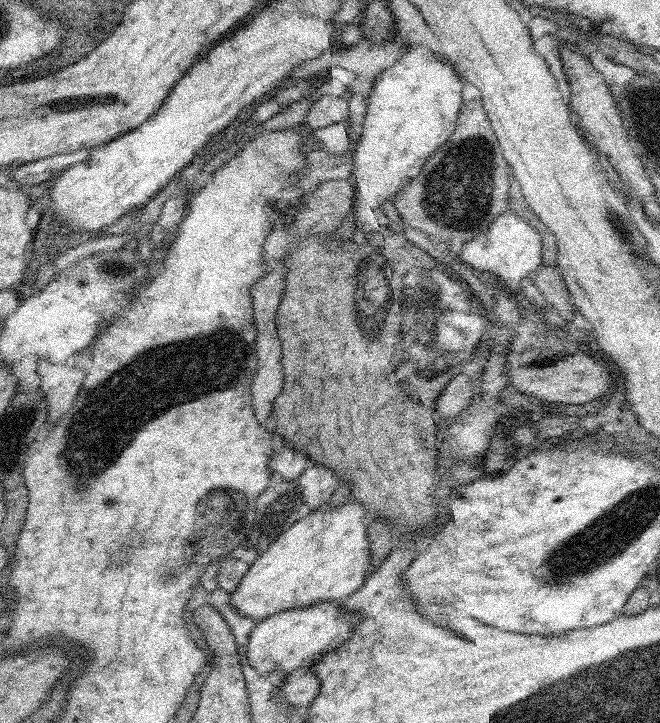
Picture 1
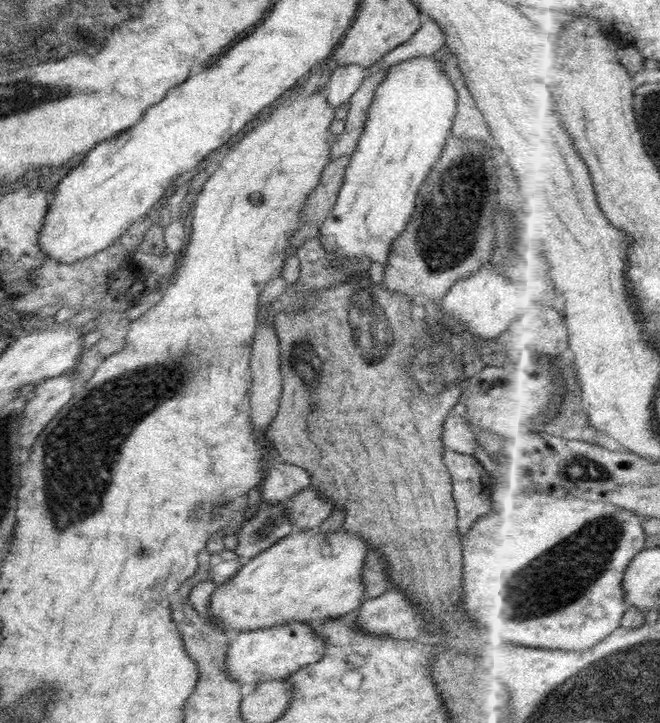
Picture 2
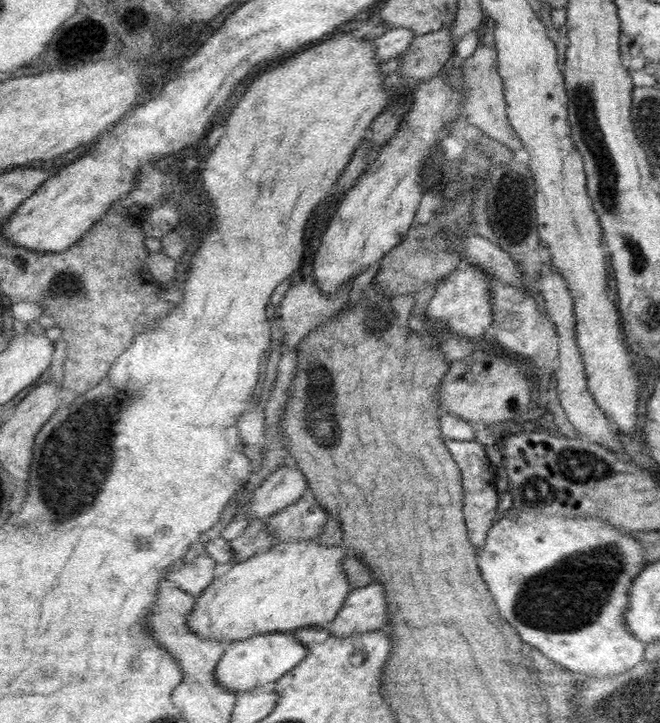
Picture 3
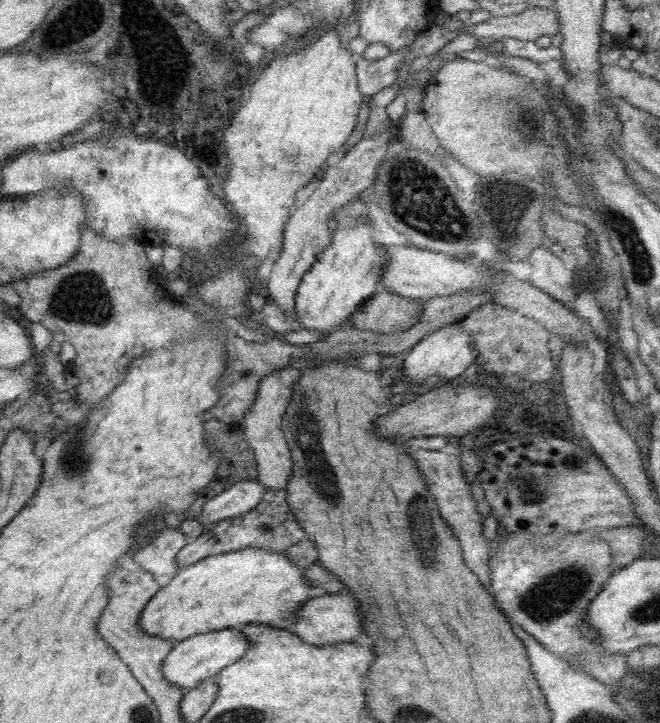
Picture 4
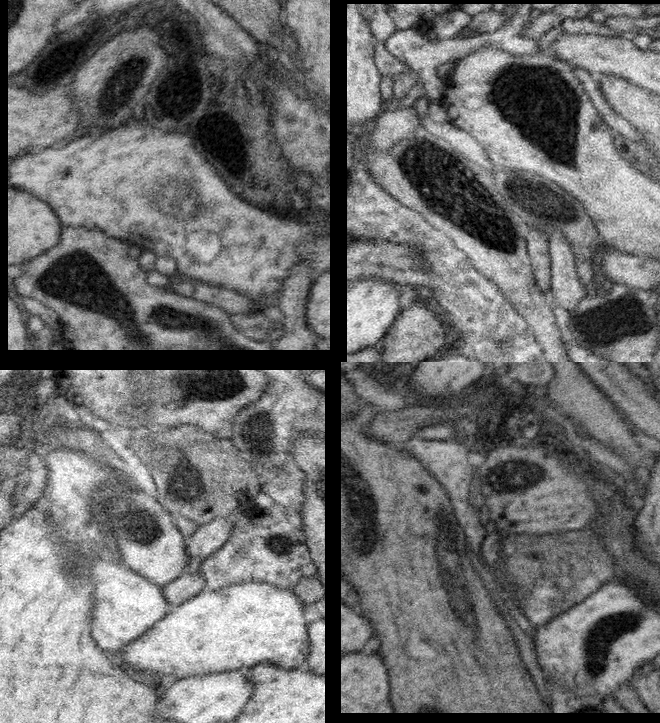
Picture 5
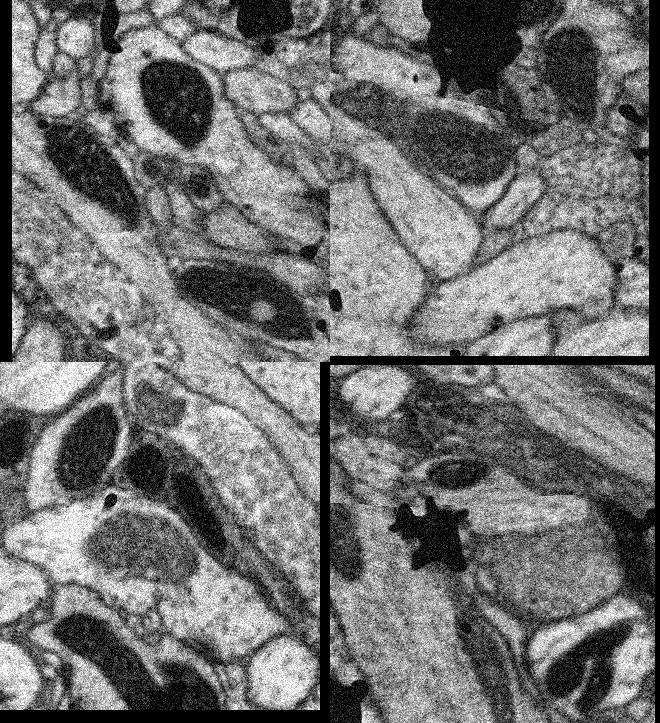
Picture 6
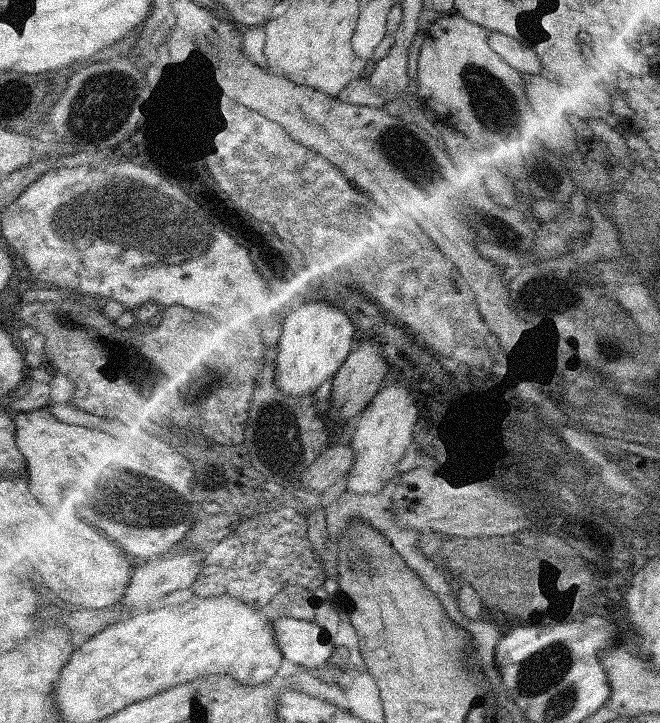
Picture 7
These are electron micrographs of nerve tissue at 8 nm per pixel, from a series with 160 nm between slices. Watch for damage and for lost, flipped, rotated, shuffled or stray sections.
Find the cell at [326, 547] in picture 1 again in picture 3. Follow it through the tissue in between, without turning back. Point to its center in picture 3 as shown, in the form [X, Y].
[296, 584]

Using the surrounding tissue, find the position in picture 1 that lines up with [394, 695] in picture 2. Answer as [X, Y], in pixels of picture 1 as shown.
[386, 685]

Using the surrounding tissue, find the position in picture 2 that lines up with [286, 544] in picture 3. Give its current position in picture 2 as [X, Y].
[278, 554]

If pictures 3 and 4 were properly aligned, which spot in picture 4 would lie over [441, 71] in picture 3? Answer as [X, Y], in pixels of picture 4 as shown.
[404, 96]

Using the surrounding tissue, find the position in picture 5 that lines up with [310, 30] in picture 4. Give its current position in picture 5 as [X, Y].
[319, 2]

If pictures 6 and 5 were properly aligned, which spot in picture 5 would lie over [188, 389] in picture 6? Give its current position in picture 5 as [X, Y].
[239, 30]

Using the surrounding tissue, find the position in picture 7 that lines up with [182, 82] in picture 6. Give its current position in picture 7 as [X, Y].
[506, 92]

